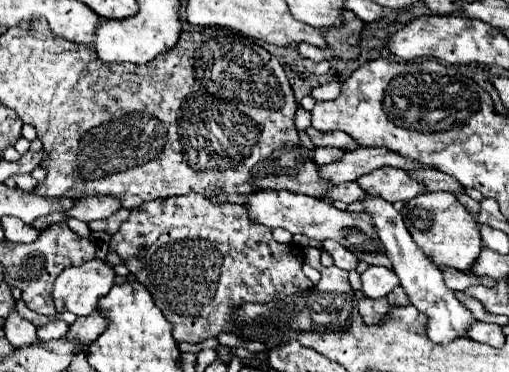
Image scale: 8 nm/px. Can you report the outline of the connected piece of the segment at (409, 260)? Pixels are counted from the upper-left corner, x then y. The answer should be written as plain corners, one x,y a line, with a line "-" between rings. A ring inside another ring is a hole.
365,193
365,199
361,199
361,205
365,207
365,213
373,219
375,233
379,235
385,247
385,253
393,263
393,271
397,273
409,301
421,313
427,315
427,327
425,327
427,337
433,343
451,343
453,339
467,337
467,329
471,327
471,321
475,321
473,313
455,297
455,291
447,289
441,269
423,253
423,249
419,249
419,245
415,245
397,209
389,201
383,201
383,197
373,197
369,193

